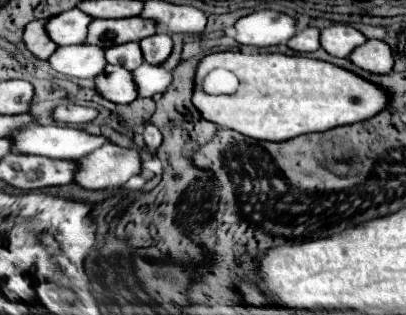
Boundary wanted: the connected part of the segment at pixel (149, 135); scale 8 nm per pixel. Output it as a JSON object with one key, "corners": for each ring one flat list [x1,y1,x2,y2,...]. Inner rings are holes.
{"corners":[[143,123,143,137,149,151,155,151,161,145,161,131,153,123]]}

